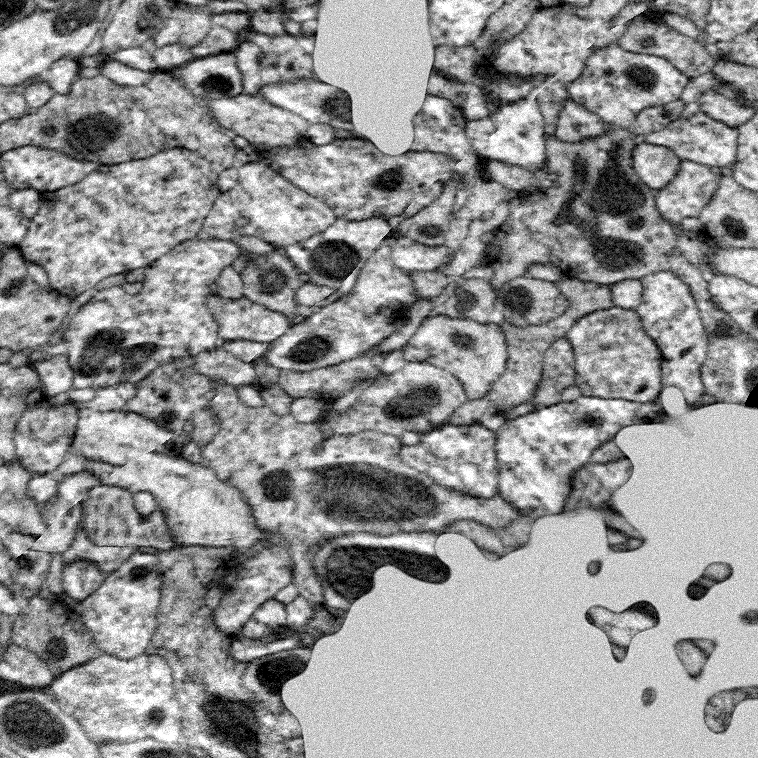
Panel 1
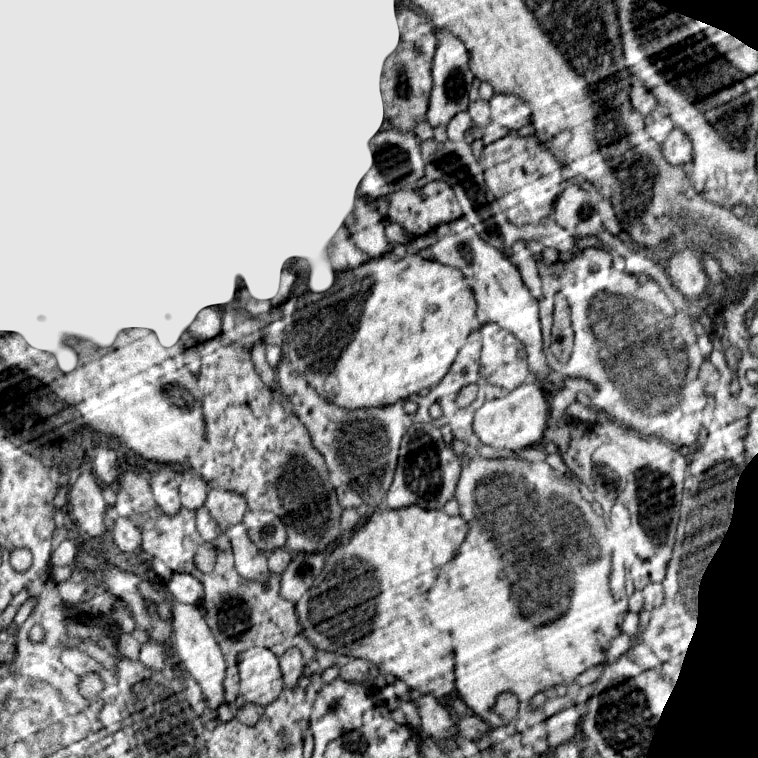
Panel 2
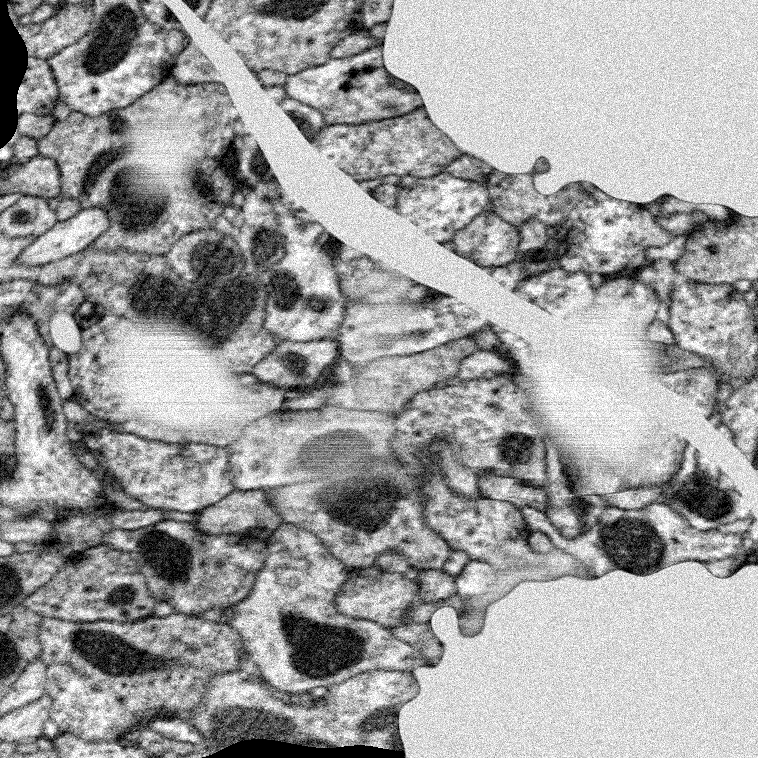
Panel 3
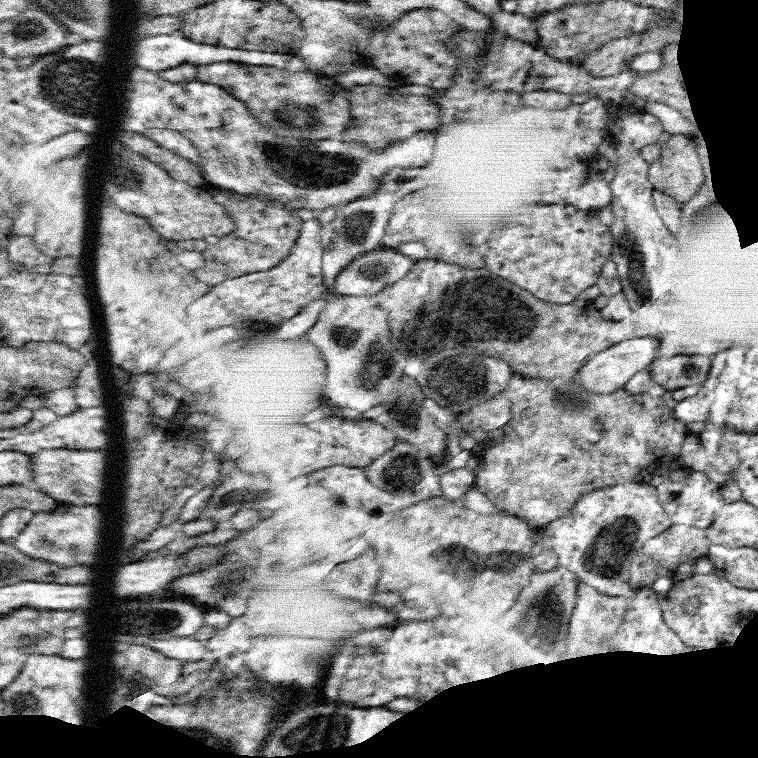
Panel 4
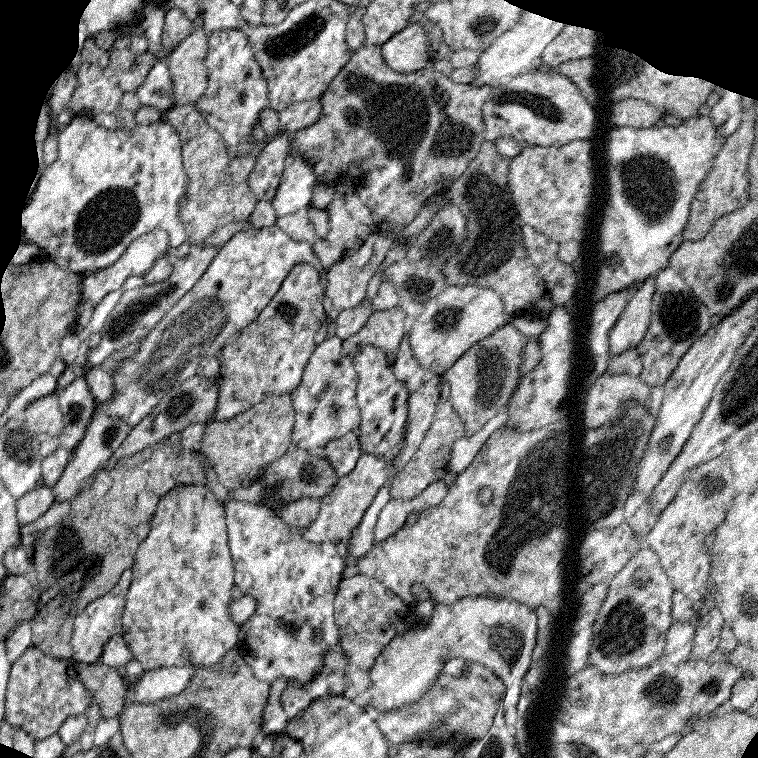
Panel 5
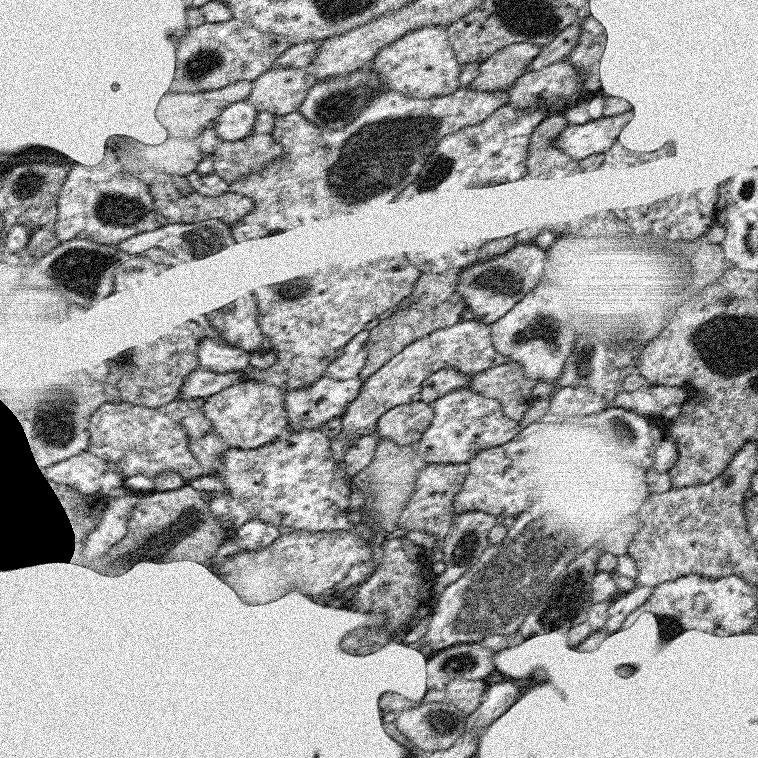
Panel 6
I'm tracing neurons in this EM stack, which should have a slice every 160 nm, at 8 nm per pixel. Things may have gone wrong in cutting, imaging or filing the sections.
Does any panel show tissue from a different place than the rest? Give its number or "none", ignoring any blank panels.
2

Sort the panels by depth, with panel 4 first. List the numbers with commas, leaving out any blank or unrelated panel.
4, 3, 6, 5, 1

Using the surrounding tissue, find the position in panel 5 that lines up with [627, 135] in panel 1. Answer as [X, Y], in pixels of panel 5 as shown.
[354, 70]

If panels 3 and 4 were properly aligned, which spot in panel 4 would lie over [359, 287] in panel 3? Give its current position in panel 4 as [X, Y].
[306, 344]

